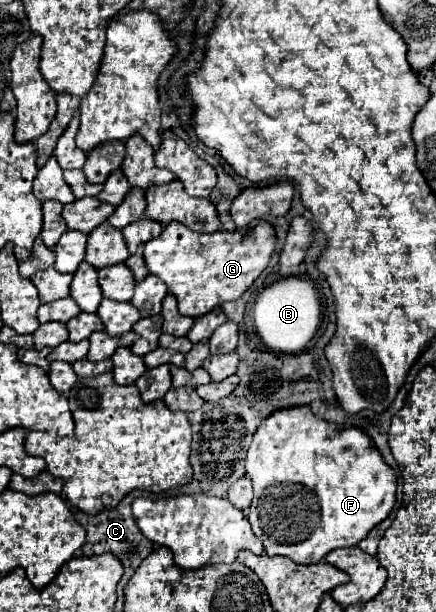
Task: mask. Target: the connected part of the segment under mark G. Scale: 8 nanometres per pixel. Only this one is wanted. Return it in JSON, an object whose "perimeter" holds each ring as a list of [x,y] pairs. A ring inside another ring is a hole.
{"perimeter":[[[260,220],[246,232],[212,232],[200,234],[170,222],[158,238],[146,242],[144,260],[150,274],[166,282],[178,298],[178,310],[184,316],[200,318],[228,300],[238,300],[252,282],[266,270],[276,248],[276,232],[270,222]]]}

